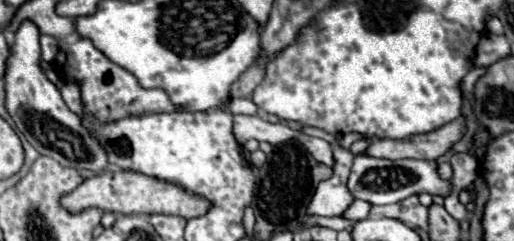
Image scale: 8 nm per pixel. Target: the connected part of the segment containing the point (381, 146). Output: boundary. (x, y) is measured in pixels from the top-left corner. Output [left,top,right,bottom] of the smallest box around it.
[364,117,466,159]

